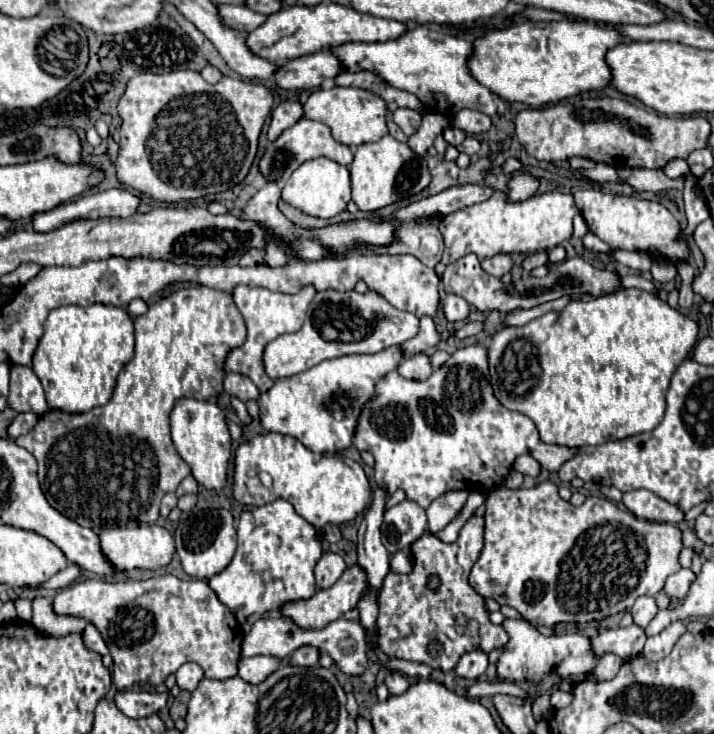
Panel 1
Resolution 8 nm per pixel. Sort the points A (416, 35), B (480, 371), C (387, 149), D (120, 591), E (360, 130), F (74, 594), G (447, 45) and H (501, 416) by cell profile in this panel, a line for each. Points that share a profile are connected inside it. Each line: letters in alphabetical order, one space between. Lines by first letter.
A G
B H
C
D F
E

